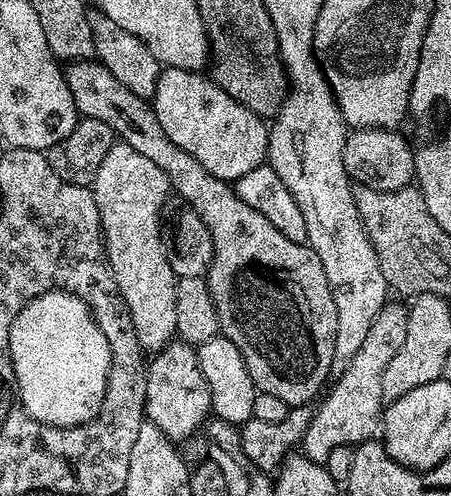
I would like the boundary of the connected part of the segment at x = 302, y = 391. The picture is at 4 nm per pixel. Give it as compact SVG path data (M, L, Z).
M98 59L72 60L66 65L65 75L69 94L73 94L80 117L88 116L105 122L105 126L109 126L122 143L133 146L137 154L145 154L145 158L161 166L174 195L193 206L193 210L201 214L201 222L209 226L209 234L213 238L213 258L205 279L209 294L213 294L213 306L217 306L219 330L222 336L233 342L233 346L237 346L237 350L241 350L245 370L249 370L249 378L253 378L256 389L281 398L288 409L310 405L310 400L314 401L324 391L327 376L332 375L333 342L337 338L337 306L333 306L333 290L329 290L329 278L325 278L321 258L317 258L310 244L298 244L285 238L285 234L281 234L281 230L277 230L265 214L241 202L228 181L209 174L209 170L205 170L193 154L185 154L185 150L169 142L169 134L165 134L161 122L157 122L154 107L144 97L121 86L121 82L117 82L117 78L113 78L113 74L109 74L107 67Z

